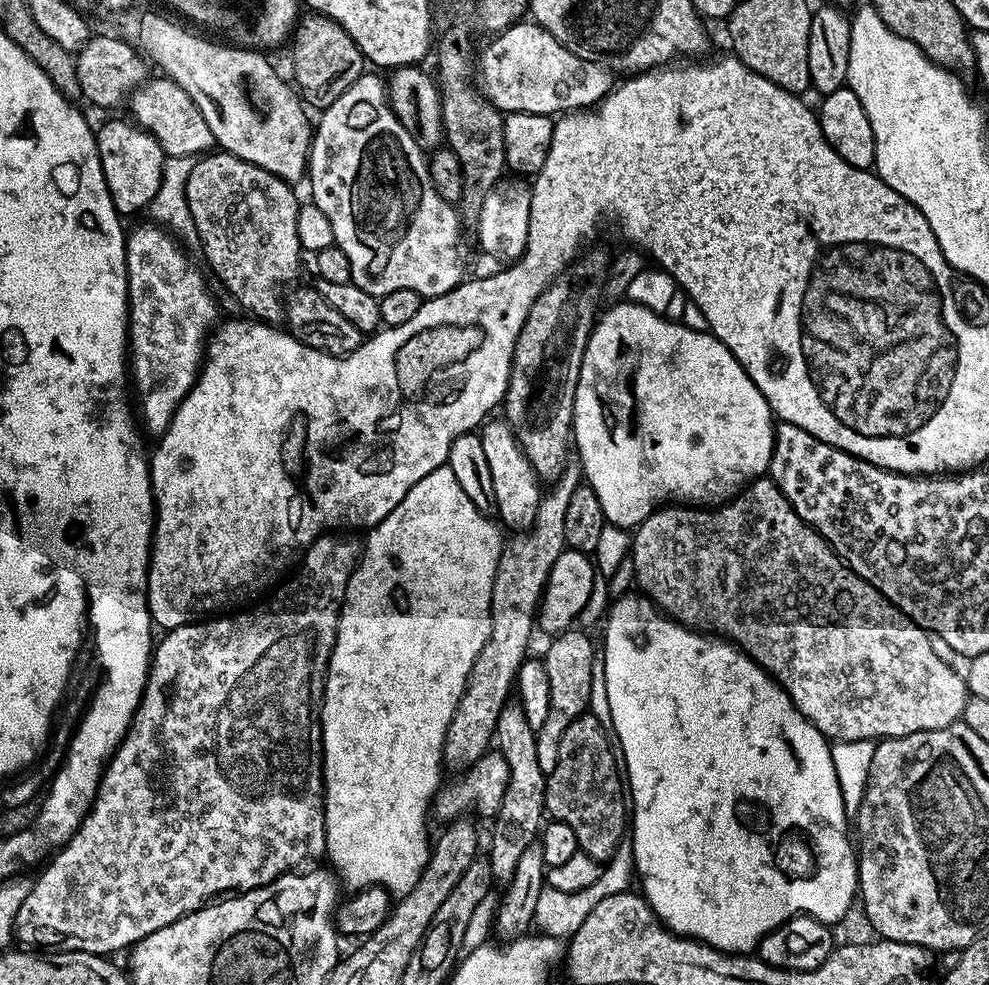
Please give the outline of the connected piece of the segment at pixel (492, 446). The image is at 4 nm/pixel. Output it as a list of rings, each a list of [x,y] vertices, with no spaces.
[[[503,418],[485,419],[478,435],[482,438],[482,451],[490,466],[490,478],[494,485],[495,515],[505,529],[527,530],[532,527],[542,495],[542,484],[530,466],[520,443],[514,438],[514,430]]]

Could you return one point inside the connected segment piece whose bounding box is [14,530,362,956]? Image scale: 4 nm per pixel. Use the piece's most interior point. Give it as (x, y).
(217, 788)

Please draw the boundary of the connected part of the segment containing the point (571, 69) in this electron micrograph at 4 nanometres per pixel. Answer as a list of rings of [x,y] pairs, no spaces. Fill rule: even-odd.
[[[520,20],[492,38],[476,66],[478,87],[500,112],[558,116],[593,107],[614,86],[613,73],[601,64],[578,58],[549,31],[532,20]]]

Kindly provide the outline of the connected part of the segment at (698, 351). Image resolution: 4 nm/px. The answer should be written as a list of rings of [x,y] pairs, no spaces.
[[[616,302],[608,313],[601,315],[592,325],[592,333],[588,335],[588,345],[582,358],[582,370],[578,374],[578,386],[574,394],[574,410],[572,411],[572,434],[574,448],[580,451],[578,463],[582,469],[583,479],[587,487],[598,494],[598,502],[602,502],[602,514],[609,525],[616,525],[625,530],[639,526],[644,519],[661,506],[699,506],[705,510],[713,506],[723,506],[740,495],[753,480],[763,477],[769,471],[772,450],[775,446],[776,429],[771,406],[766,402],[762,390],[754,386],[750,374],[730,354],[730,350],[717,336],[711,332],[699,332],[690,329],[683,322],[664,320],[661,313],[650,310],[641,304]]]

